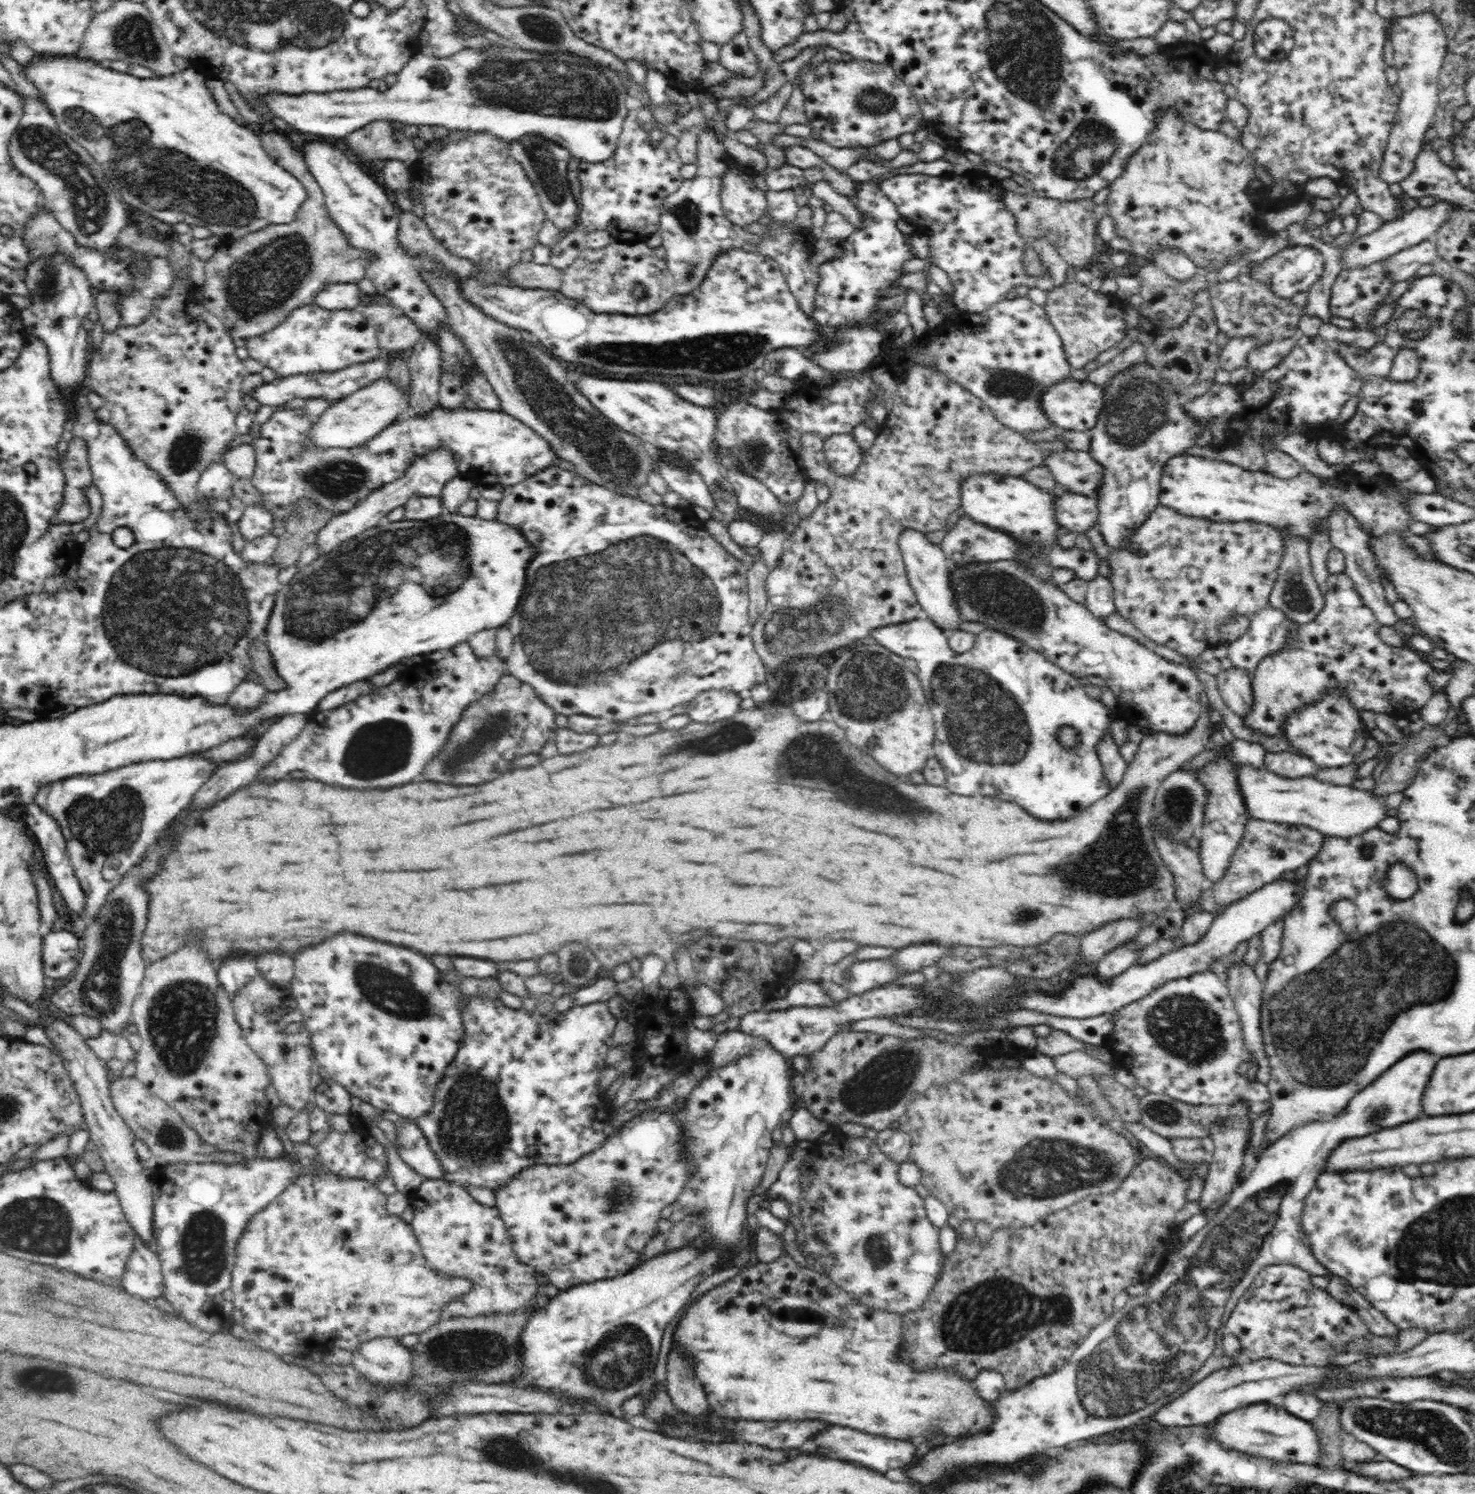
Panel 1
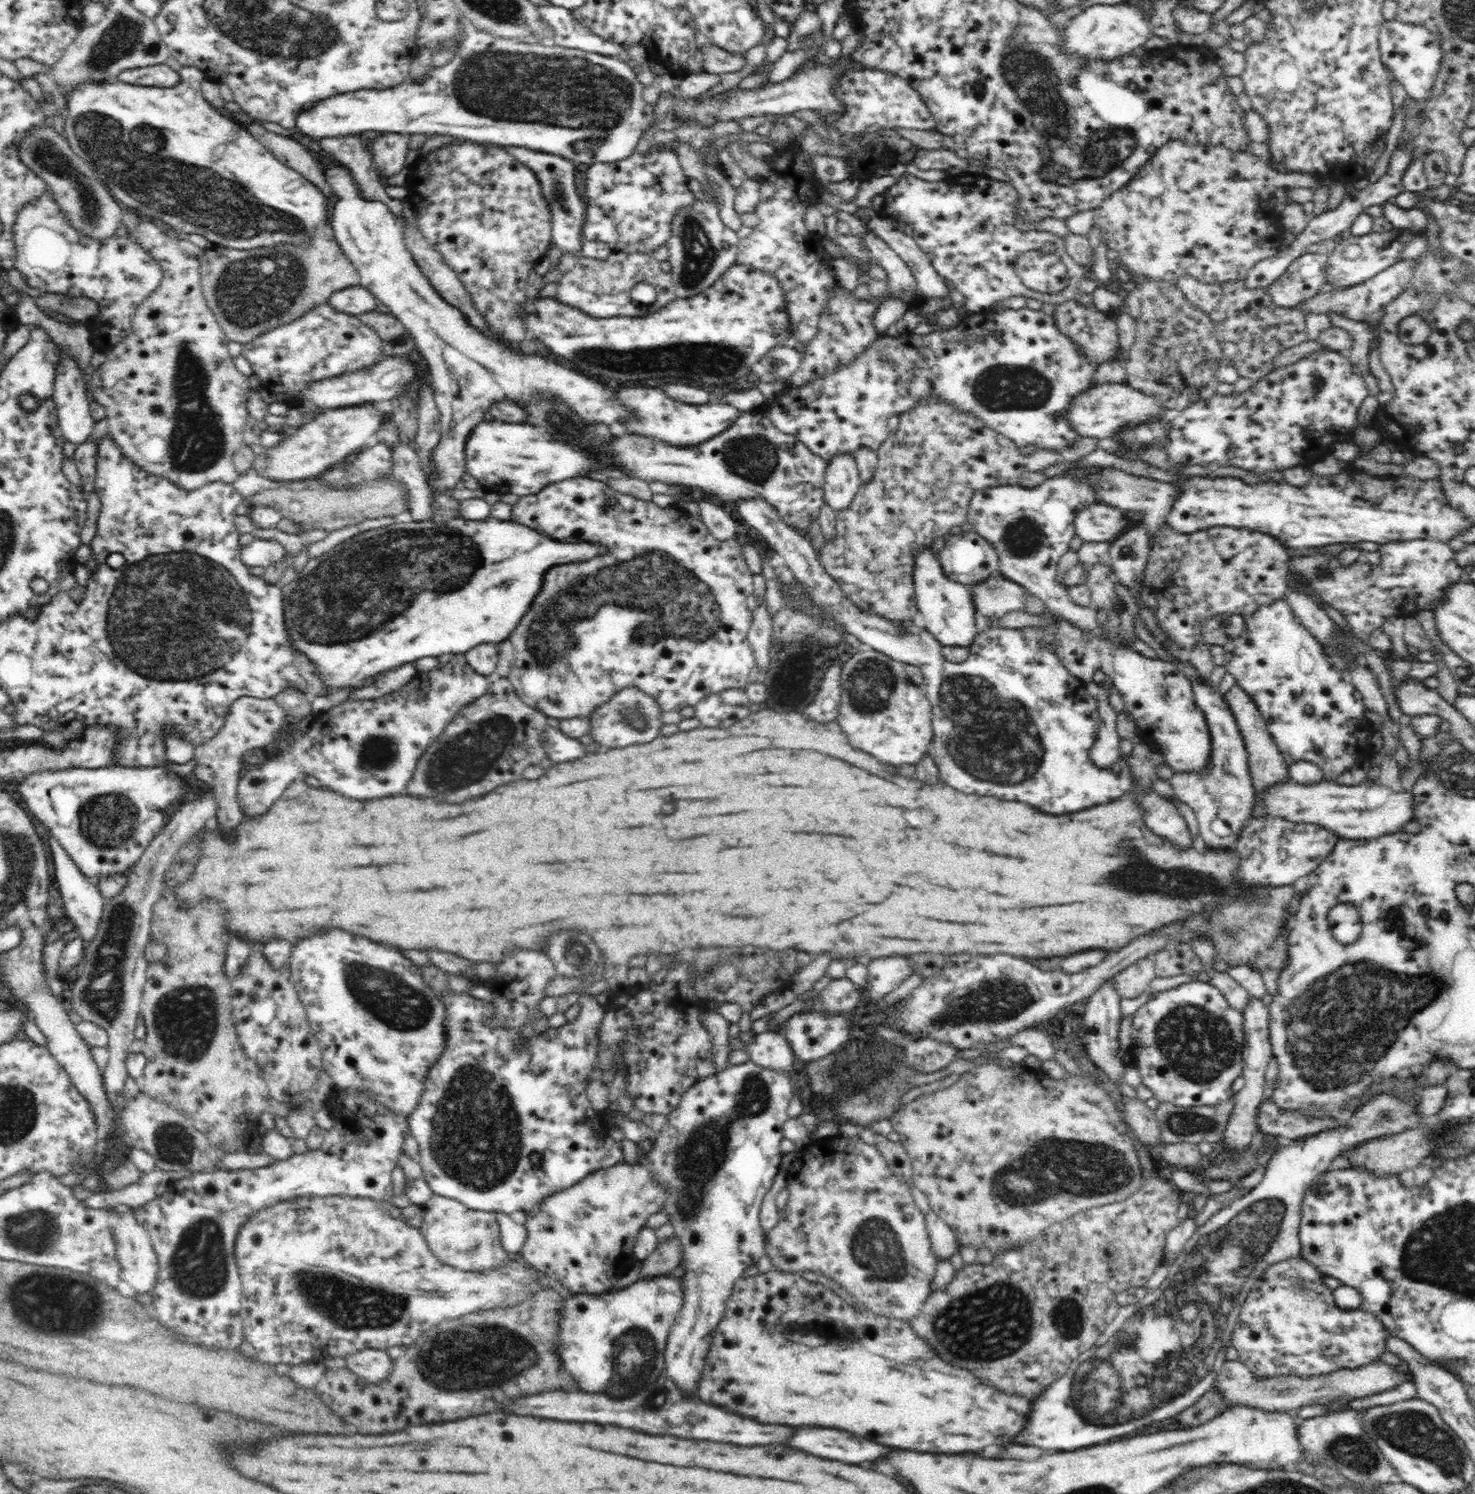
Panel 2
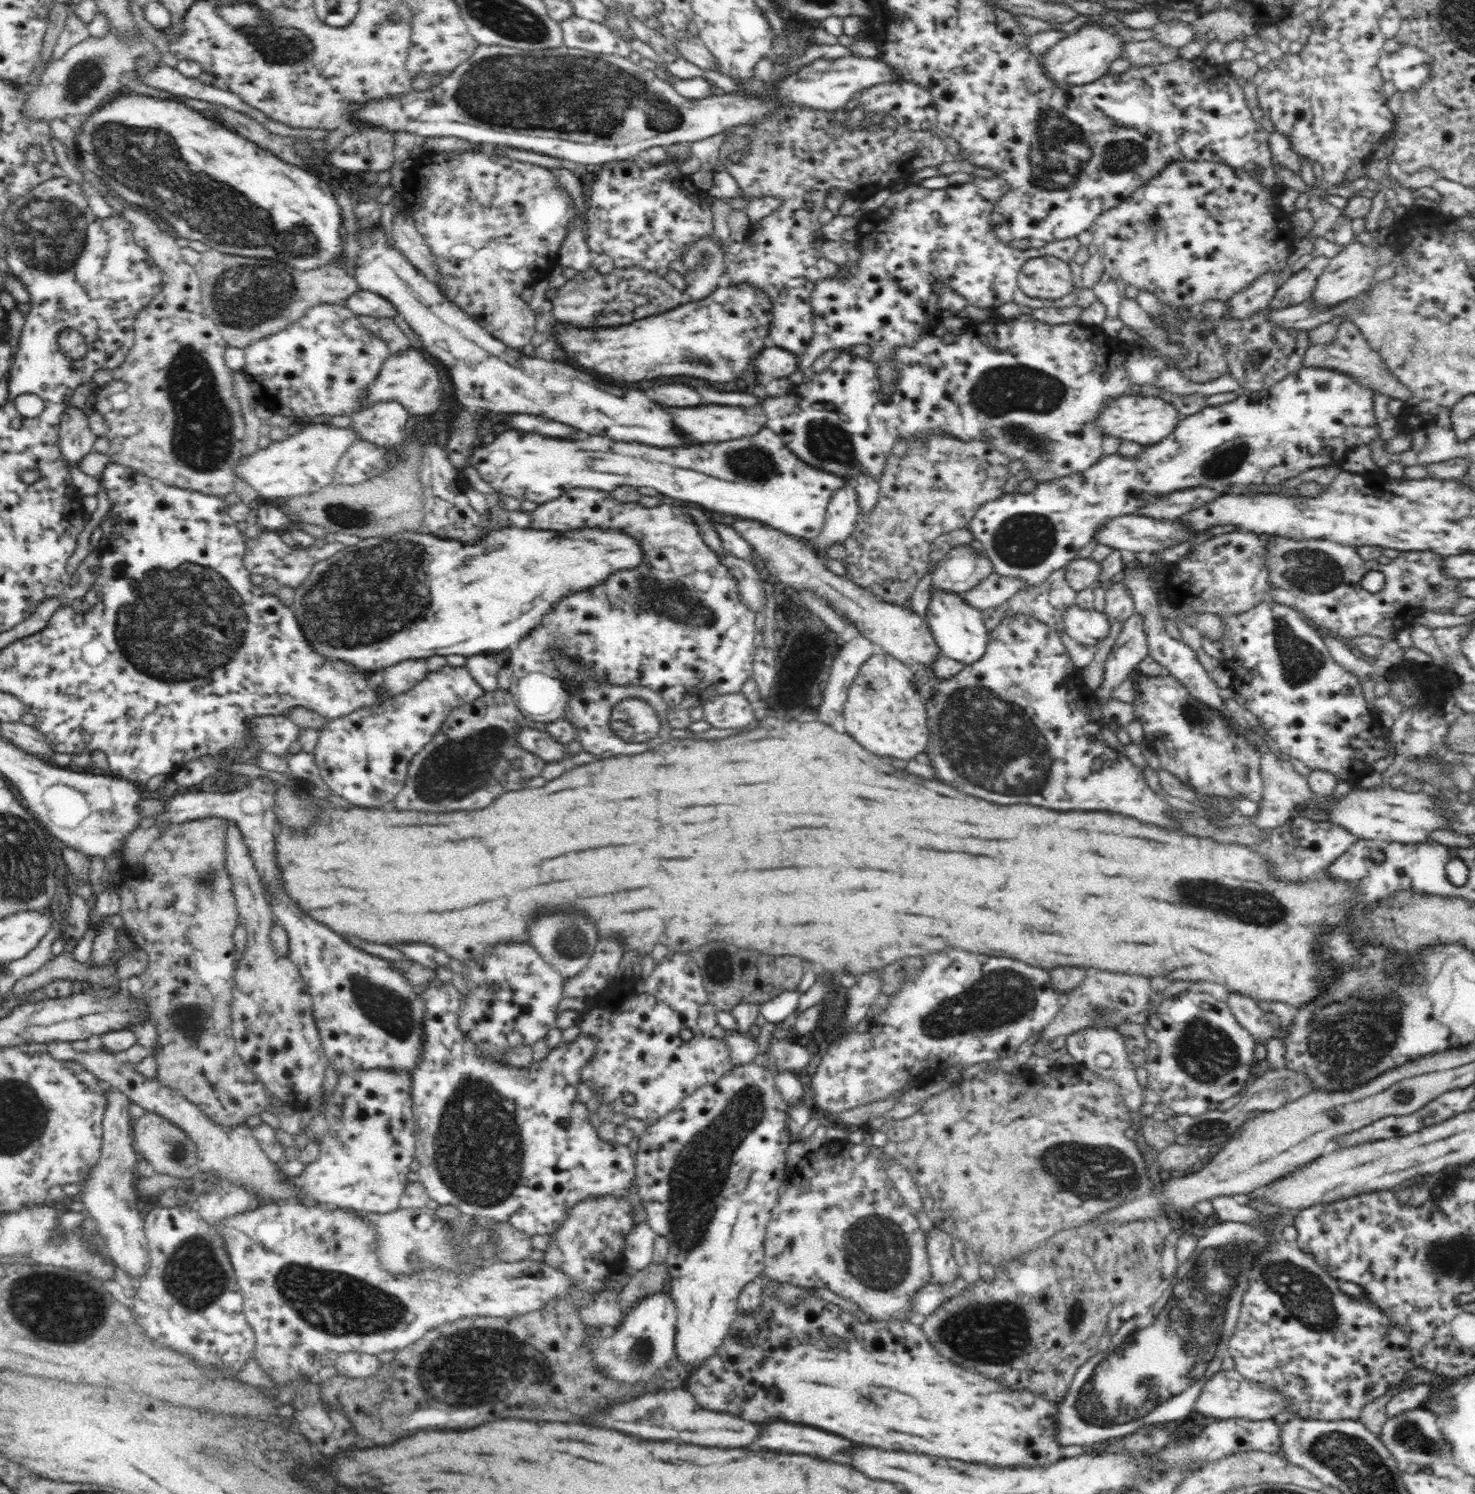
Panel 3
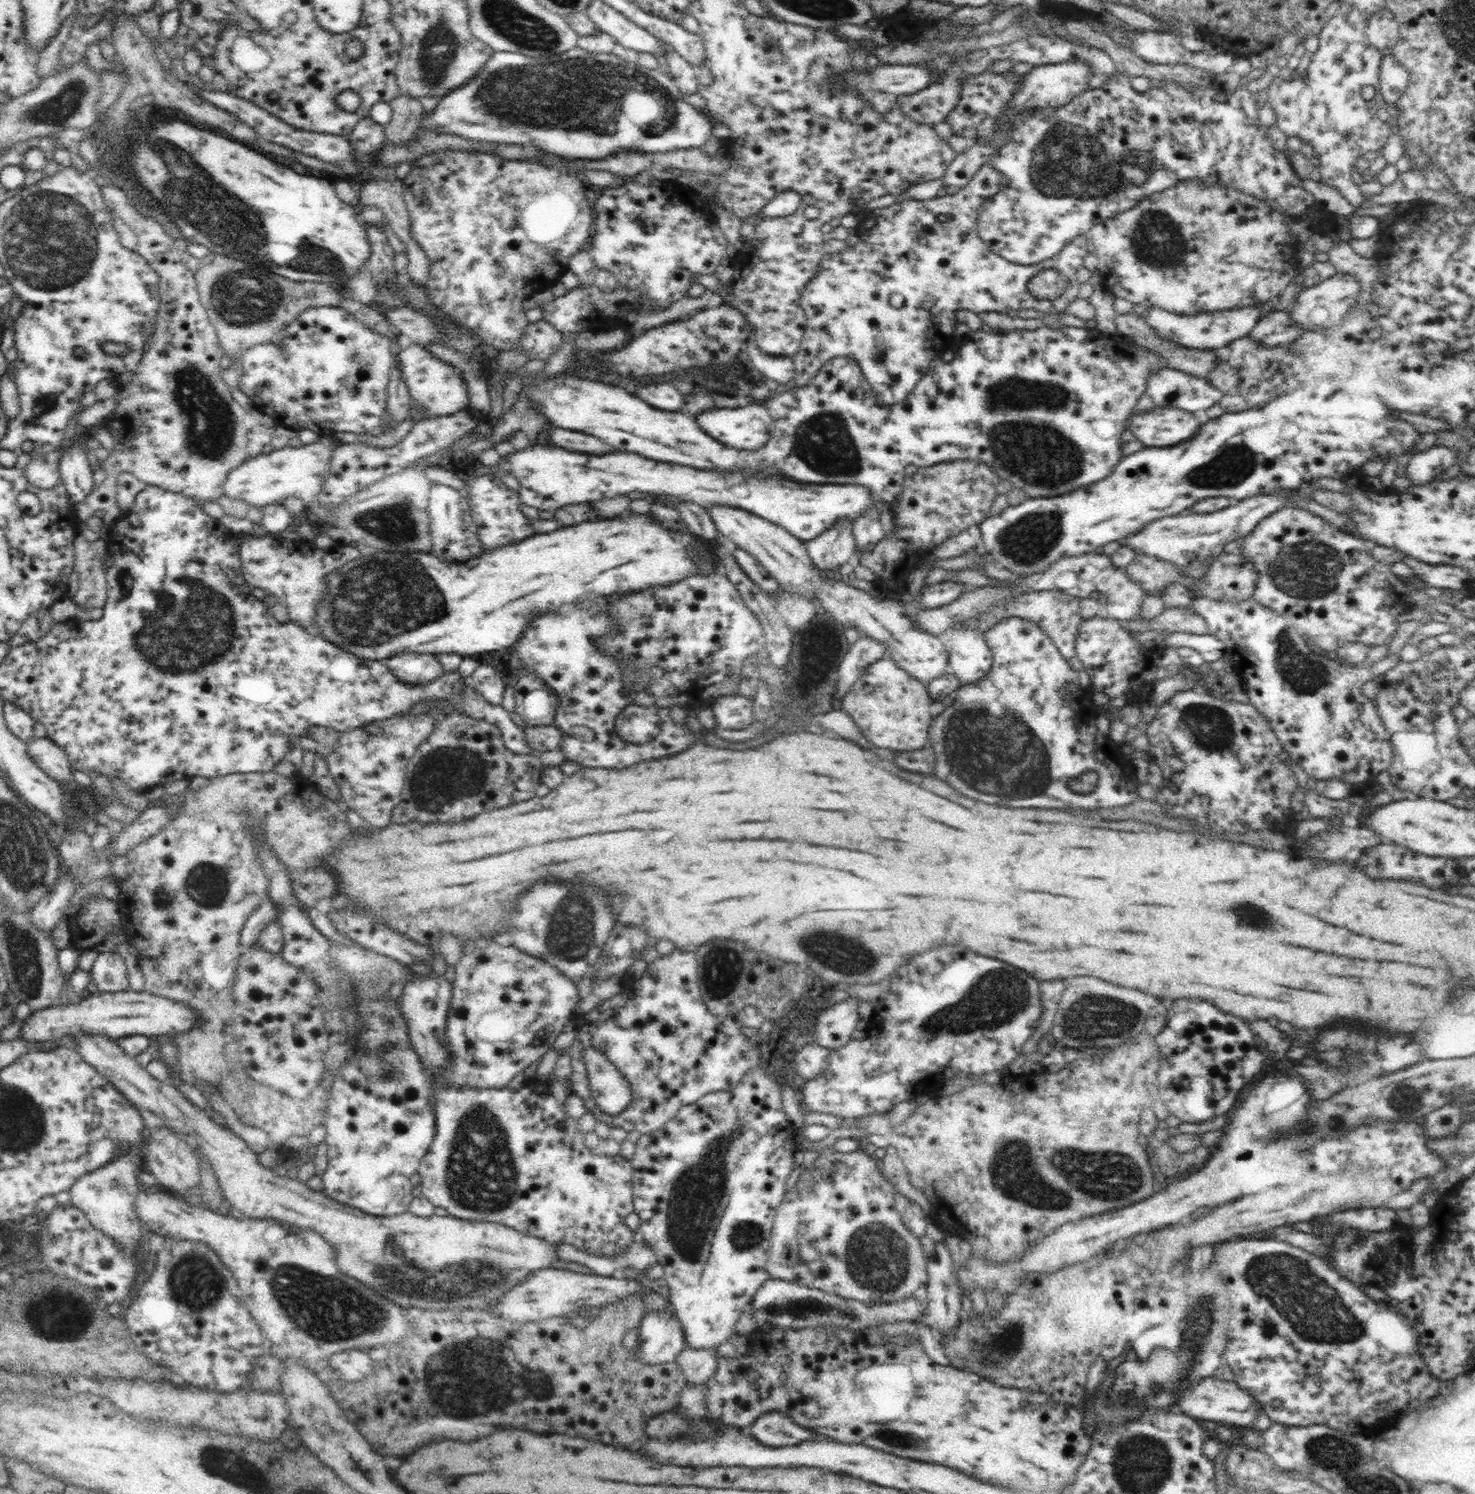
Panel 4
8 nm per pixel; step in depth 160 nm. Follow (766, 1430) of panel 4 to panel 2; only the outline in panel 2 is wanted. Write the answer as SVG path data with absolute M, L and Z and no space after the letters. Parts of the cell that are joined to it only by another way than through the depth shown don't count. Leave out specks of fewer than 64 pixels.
M832 1428L796 1430L788 1440L788 1444L808 1454L828 1458L828 1460L840 1460L848 1464L874 1462L890 1452L890 1448L886 1446L880 1446L876 1442L870 1442L858 1436L854 1438L844 1430L832 1430Z

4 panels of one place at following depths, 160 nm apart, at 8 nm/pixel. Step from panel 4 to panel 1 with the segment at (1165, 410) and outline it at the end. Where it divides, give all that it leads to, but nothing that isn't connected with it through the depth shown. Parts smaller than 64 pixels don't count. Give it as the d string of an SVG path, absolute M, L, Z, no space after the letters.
M1073 378L1048 386L1040 398L1040 405L1044 416L1056 425L1060 430L1089 432L1096 424L1098 414L1104 406L1104 389L1102 385L1096 385L1088 380L1080 382Z

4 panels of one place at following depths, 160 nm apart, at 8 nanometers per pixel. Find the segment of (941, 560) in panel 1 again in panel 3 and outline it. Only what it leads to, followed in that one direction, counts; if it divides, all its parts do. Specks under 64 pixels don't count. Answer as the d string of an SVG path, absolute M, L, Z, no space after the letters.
M934 587L931 589L931 595L928 611L924 618L937 646L942 650L943 656L957 660L965 666L978 662L986 653L989 634L982 621L981 612L964 603L961 595L936 591Z

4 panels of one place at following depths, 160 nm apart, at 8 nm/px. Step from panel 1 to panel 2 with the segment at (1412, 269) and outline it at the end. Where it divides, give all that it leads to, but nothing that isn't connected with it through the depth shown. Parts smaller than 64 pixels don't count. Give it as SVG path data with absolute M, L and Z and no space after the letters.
M1416 258L1397 261L1390 268L1378 272L1374 278L1347 289L1325 289L1307 301L1301 302L1298 308L1305 316L1308 316L1308 314L1328 315L1328 312L1333 312L1356 322L1378 324L1379 328L1384 316L1384 308L1406 290L1406 284L1411 283L1410 281L1413 279L1412 266L1415 260Z

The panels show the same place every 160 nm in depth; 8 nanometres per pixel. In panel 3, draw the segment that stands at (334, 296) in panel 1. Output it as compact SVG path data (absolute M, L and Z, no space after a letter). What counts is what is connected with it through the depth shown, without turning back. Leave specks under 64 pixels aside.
M358 290L356 294L348 296L343 302L350 311L357 315L366 315L380 318L394 318L398 316L396 307L379 294Z

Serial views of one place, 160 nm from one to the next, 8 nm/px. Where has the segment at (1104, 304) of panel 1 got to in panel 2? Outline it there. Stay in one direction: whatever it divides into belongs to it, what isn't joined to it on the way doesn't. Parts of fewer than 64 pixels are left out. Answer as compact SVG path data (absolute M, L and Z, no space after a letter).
M1077 297L1055 306L1053 317L1056 325L1058 325L1062 333L1070 337L1078 345L1078 351L1086 359L1090 359L1092 363L1098 365L1113 360L1115 352L1119 348L1116 320L1111 319L1110 311L1102 313L1093 304L1089 306L1079 305L1076 299Z

